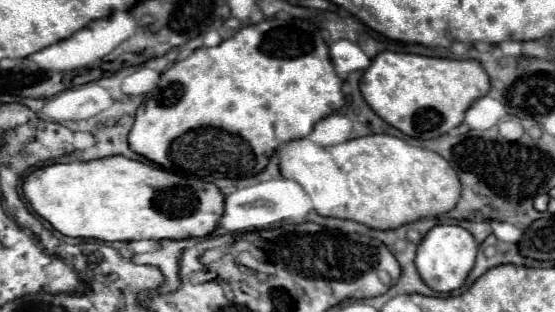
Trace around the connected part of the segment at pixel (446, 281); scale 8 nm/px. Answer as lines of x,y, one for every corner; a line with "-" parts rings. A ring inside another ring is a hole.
435,225
419,243
415,267
419,269
419,275
431,289
439,293
449,293
459,289
465,283
469,271
473,269
477,251
479,251
479,245
467,229
459,225

